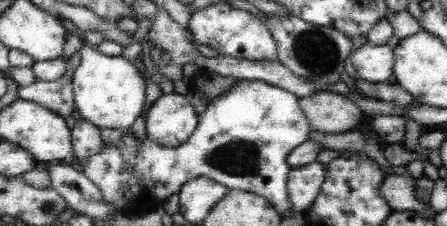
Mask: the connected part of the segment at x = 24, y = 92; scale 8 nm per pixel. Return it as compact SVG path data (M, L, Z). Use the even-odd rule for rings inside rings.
M80 51L68 59L66 73L56 81L47 82L35 79L32 85L20 86L18 95L22 99L27 99L48 110L56 112L66 119L72 116L75 110L72 89L72 73L80 63Z

